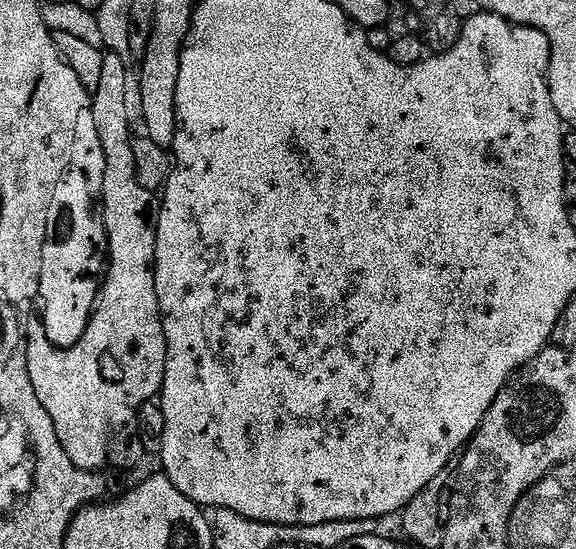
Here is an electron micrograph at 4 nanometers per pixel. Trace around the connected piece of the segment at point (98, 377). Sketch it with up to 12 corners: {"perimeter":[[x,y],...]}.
{"perimeter":[[128,66],[91,94],[106,274],[86,333],[27,324],[30,385],[66,457],[144,455],[164,387],[158,199],[134,169]]}

